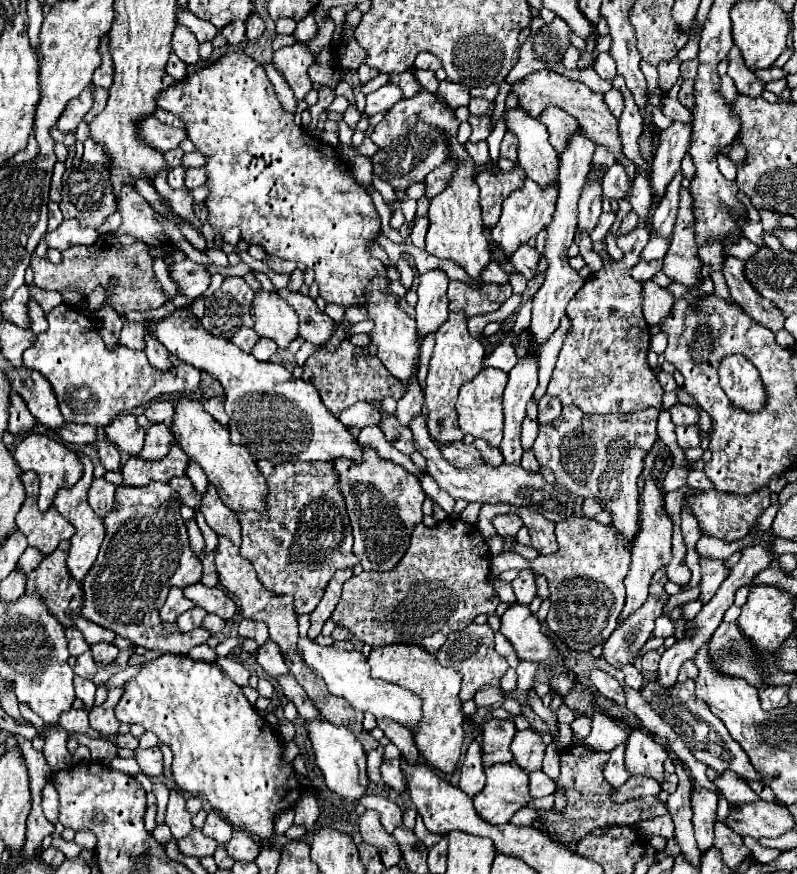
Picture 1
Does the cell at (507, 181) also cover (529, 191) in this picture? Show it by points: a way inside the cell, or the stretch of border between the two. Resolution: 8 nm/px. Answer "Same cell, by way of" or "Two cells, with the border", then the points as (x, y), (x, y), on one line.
Two cells, with the border (492, 229), (500, 219), (502, 204), (504, 203), (504, 200), (516, 188), (519, 188), (522, 185), (524, 178), (527, 177)

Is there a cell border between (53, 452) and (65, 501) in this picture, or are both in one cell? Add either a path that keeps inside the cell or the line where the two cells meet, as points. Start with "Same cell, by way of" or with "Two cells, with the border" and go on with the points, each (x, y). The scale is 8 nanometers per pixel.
Two cells, with the border (53, 505), (57, 491), (60, 488), (72, 487), (82, 477), (83, 466), (80, 462), (80, 459), (78, 458), (78, 455), (75, 452)

